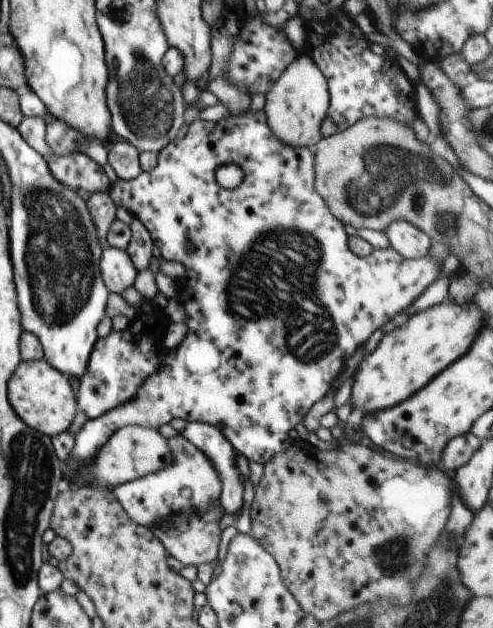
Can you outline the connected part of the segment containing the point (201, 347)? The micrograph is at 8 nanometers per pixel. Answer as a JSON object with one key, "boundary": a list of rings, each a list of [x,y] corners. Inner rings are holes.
{"boundary":[[[250,108],[244,114],[238,116],[228,115],[218,122],[208,122],[204,119],[196,119],[193,122],[182,140],[174,139],[167,144],[159,153],[159,159],[154,170],[142,171],[133,179],[117,179],[108,190],[114,204],[122,206],[128,210],[132,216],[136,217],[148,229],[152,242],[156,248],[156,253],[166,260],[184,265],[186,274],[184,278],[175,280],[174,288],[177,295],[182,300],[185,310],[184,323],[187,332],[183,340],[173,349],[168,350],[163,358],[159,369],[151,374],[143,385],[136,391],[135,397],[115,409],[109,410],[102,416],[89,419],[76,435],[76,442],[73,451],[69,455],[73,464],[73,480],[67,483],[63,481],[63,487],[79,489],[85,484],[85,479],[81,476],[81,468],[89,465],[96,456],[100,447],[108,442],[108,439],[125,426],[141,426],[158,429],[162,424],[169,424],[172,418],[182,418],[188,423],[199,422],[219,428],[220,432],[228,439],[234,447],[236,454],[243,454],[248,460],[266,464],[274,458],[275,454],[284,452],[292,443],[288,437],[288,432],[296,428],[304,415],[314,404],[322,400],[333,390],[333,383],[343,374],[345,362],[364,345],[368,338],[386,324],[394,316],[406,313],[406,310],[439,276],[440,265],[429,254],[419,259],[407,259],[398,254],[392,247],[385,249],[374,249],[366,257],[356,256],[350,249],[348,236],[344,229],[343,222],[340,222],[333,212],[327,207],[324,199],[315,189],[315,154],[313,148],[293,147],[280,142],[279,138],[268,126],[264,111],[253,112]],[[224,163],[237,163],[243,170],[244,180],[238,188],[226,190],[222,188],[216,180],[217,168]],[[188,244],[195,248],[192,253],[188,252]],[[320,276],[326,278],[326,284],[320,282]]]}

